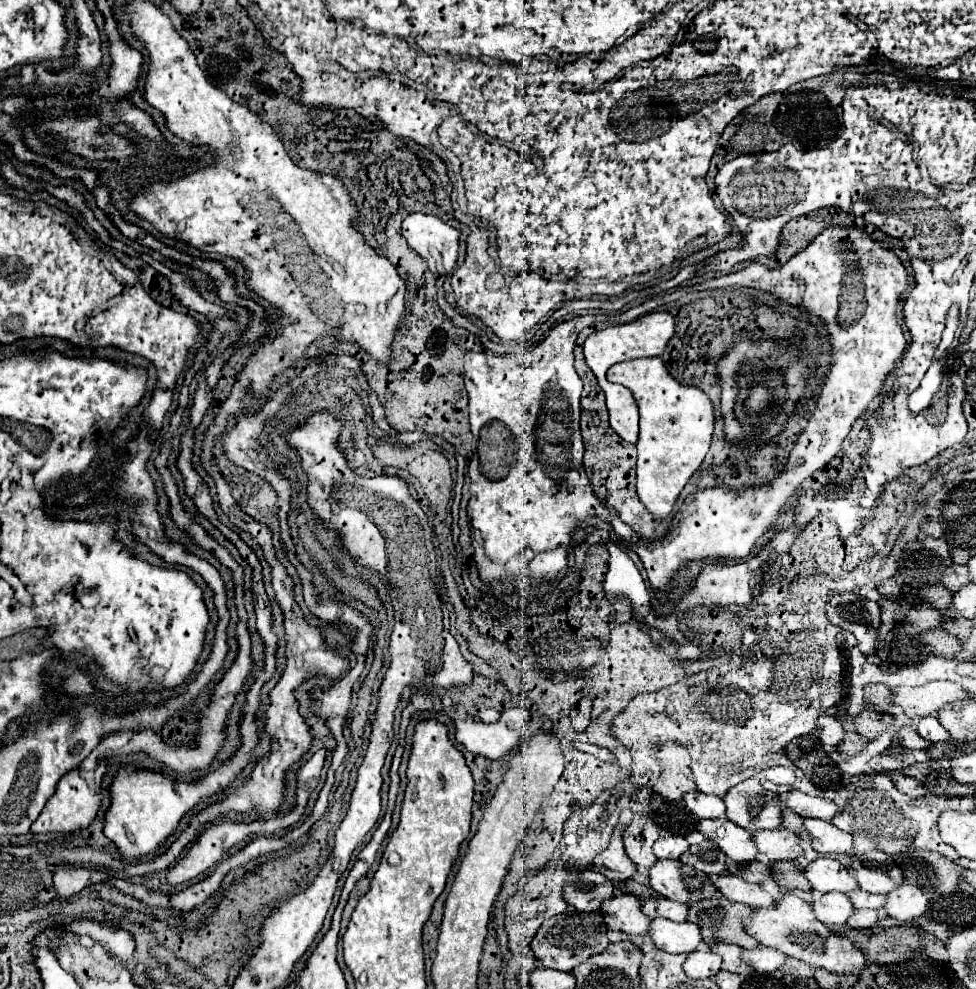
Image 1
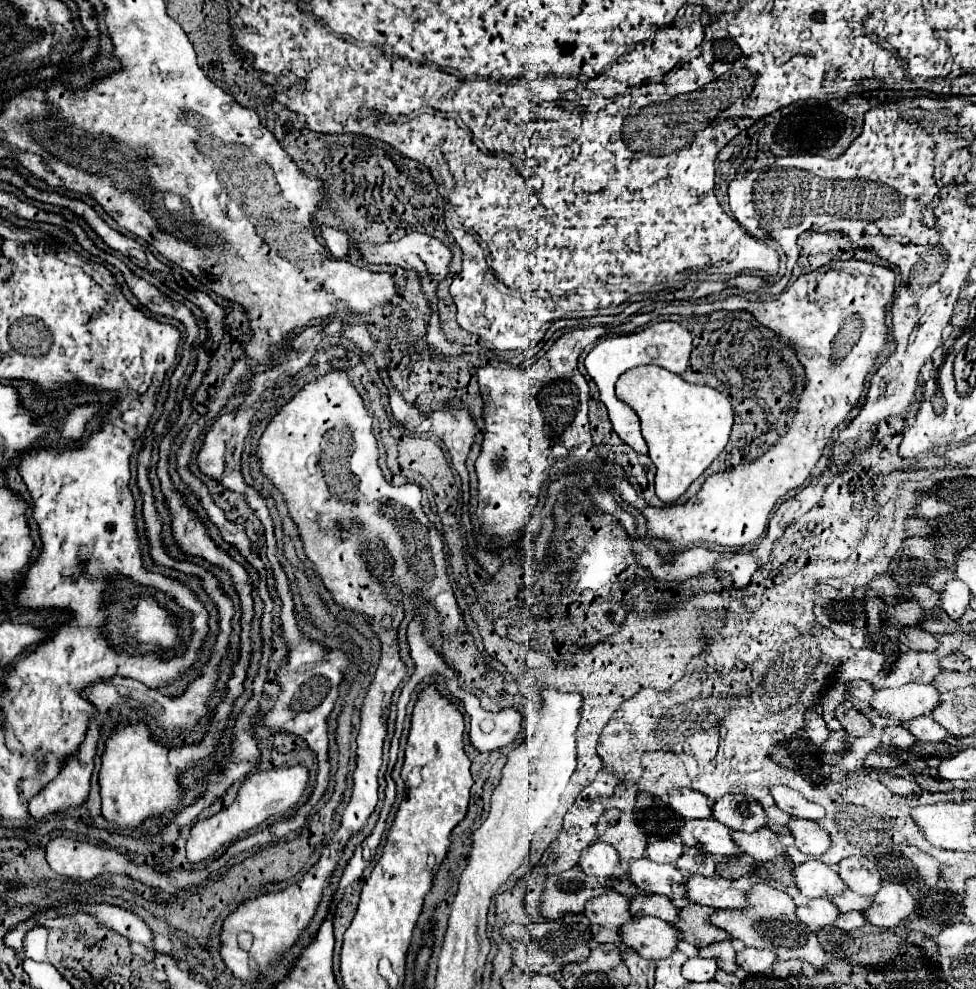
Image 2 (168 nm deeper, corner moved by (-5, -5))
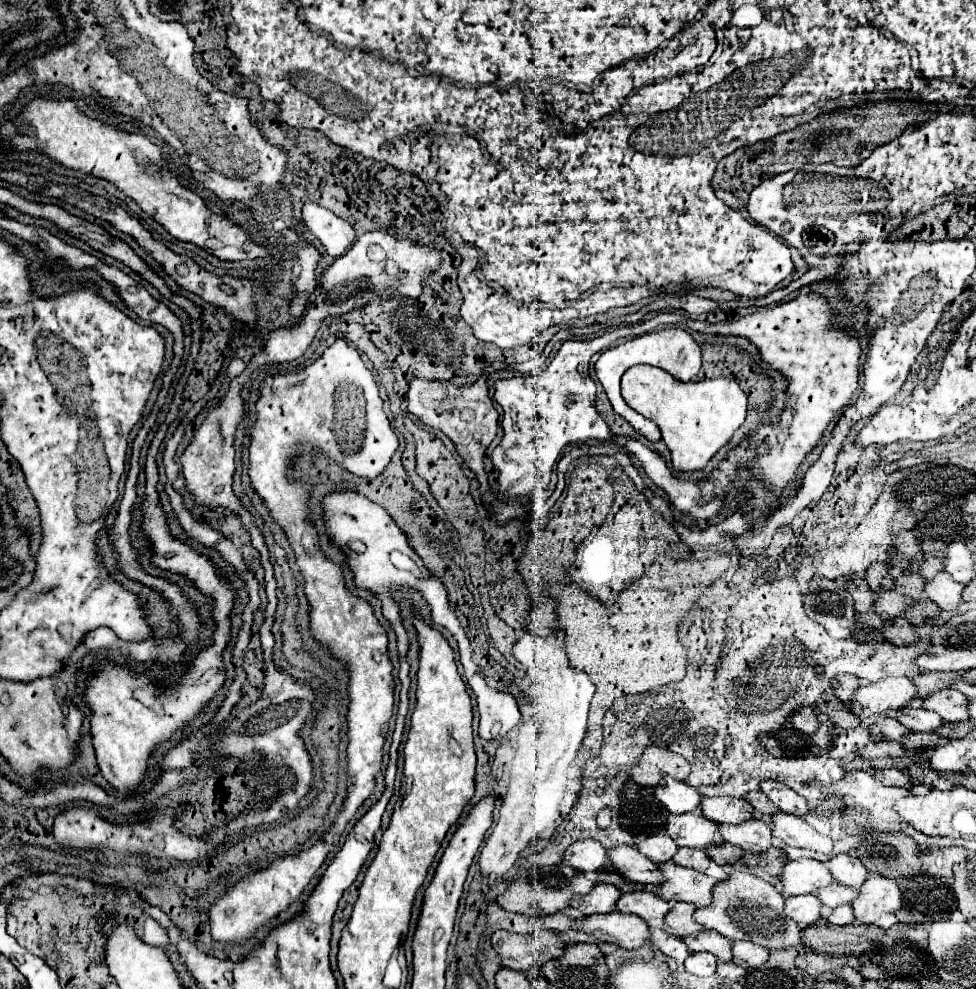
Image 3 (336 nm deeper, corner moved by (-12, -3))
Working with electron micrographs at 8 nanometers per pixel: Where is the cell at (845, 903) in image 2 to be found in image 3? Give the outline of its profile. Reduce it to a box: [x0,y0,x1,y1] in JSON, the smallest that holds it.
[816,883,858,907]

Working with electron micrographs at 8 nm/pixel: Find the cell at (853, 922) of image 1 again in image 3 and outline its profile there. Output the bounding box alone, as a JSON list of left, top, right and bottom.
[828,905,854,925]

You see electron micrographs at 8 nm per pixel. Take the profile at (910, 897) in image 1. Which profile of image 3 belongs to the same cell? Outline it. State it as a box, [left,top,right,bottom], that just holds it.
[850,873,904,929]

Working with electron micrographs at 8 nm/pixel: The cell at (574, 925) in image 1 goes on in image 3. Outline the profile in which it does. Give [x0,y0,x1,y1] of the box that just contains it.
[490,929,564,973]

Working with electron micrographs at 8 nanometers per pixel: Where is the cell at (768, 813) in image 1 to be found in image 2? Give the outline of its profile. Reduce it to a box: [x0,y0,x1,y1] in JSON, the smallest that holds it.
[713,793,767,831]

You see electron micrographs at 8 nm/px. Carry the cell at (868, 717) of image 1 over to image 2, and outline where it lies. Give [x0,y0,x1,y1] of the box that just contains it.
[835,705,873,737]

